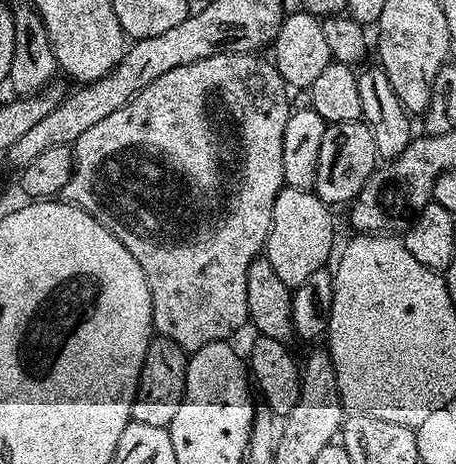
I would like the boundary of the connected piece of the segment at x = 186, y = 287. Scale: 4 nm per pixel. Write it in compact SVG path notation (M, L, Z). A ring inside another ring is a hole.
M223 53L222 55L210 55L210 59L198 59L194 63L186 63L186 67L174 67L174 71L166 71L166 75L158 75L158 79L154 79L154 83L150 83L146 88L136 96L132 97L127 103L126 107L118 107L118 111L114 111L114 115L106 115L106 119L101 119L100 122L94 123L94 127L90 127L90 131L82 131L82 135L74 146L76 155L76 166L72 172L70 183L66 183L62 197L63 200L70 201L77 205L79 209L84 209L90 212L92 209L218 209L216 213L226 215L226 219L232 219L232 223L226 221L226 227L220 227L220 217L216 215L216 227L212 225L212 235L208 235L210 239L206 239L204 243L204 259L200 263L200 277L192 277L192 279L158 279L154 281L154 285L150 287L150 299L152 300L152 327L159 336L168 337L174 343L178 343L178 347L182 347L184 352L191 355L197 353L202 347L206 347L206 343L214 343L215 341L228 341L231 338L231 333L235 329L240 329L246 325L248 321L248 308L246 307L246 271L250 271L250 263L258 256L265 252L268 244L268 232L272 226L272 204L274 199L280 193L280 190L285 188L284 183L284 136L286 135L286 123L288 117L292 114L293 106L288 105L288 93L290 94L289 86L284 84L282 75L276 70L275 64L271 60L263 61L263 56L256 53Z

